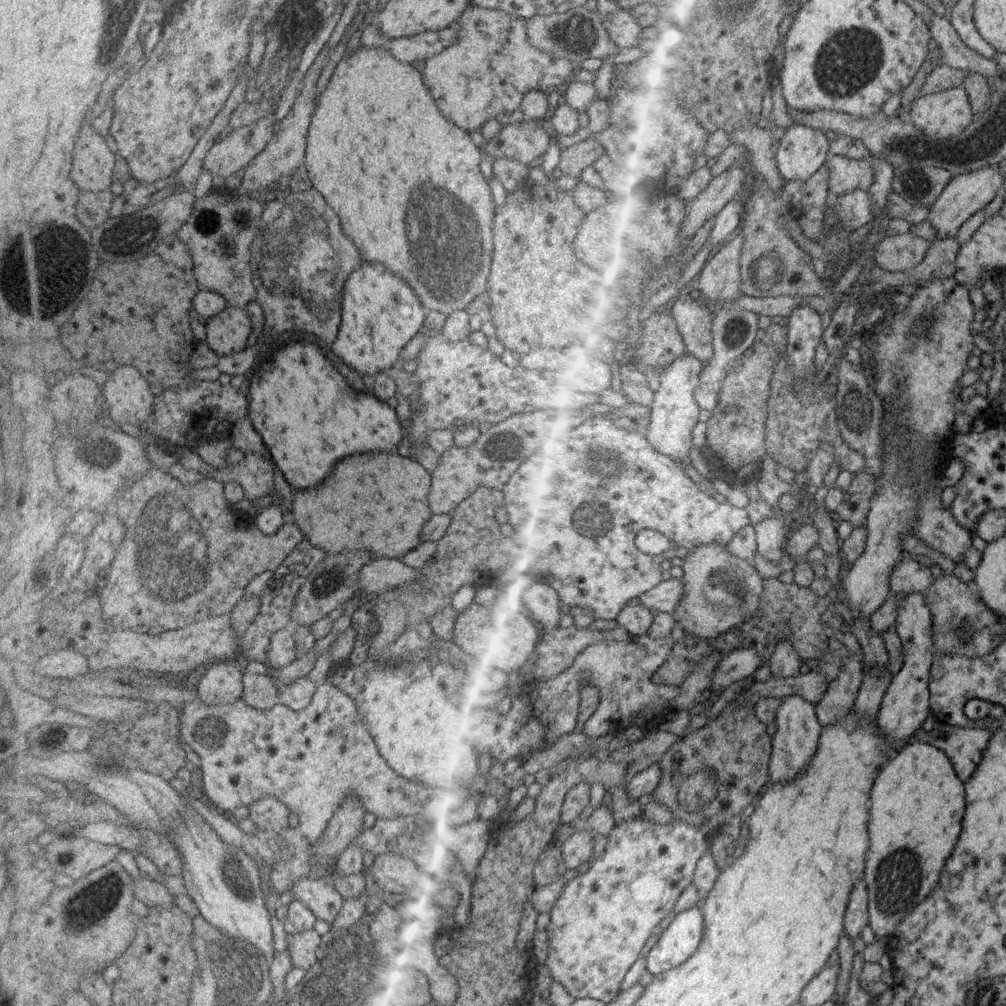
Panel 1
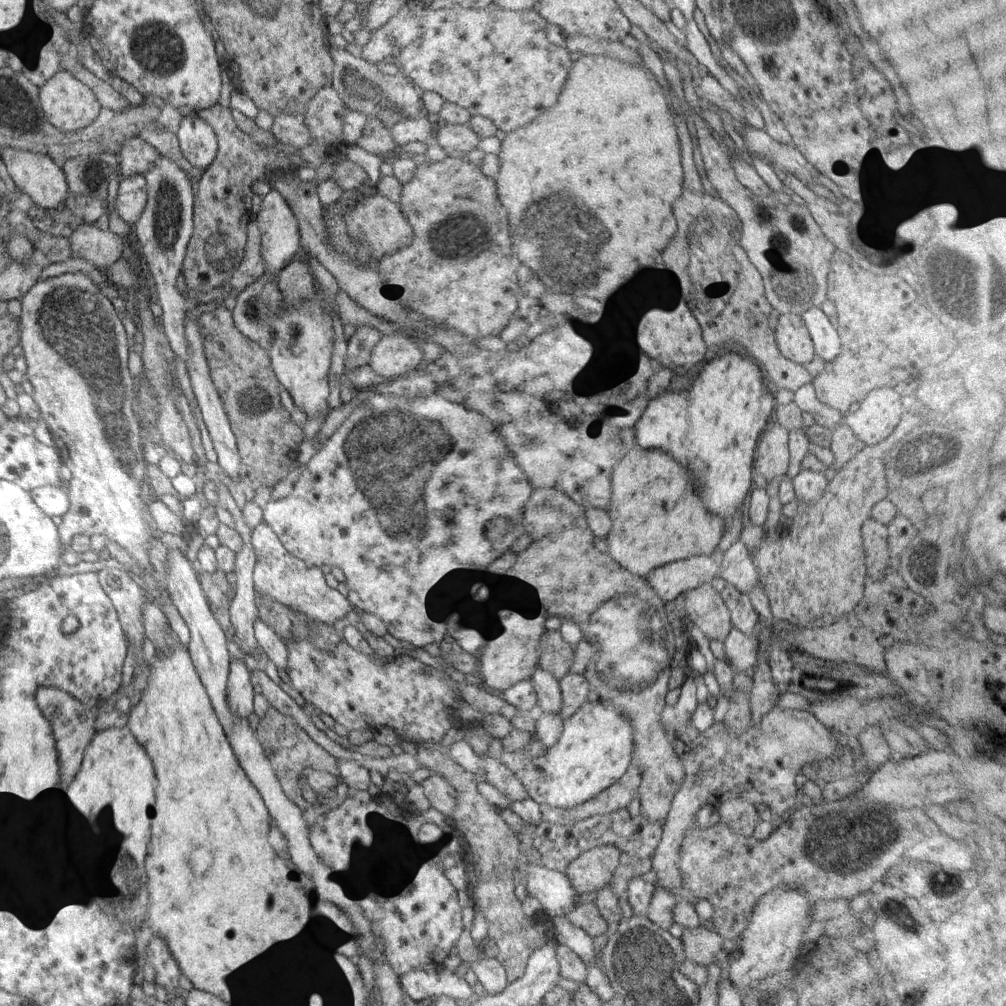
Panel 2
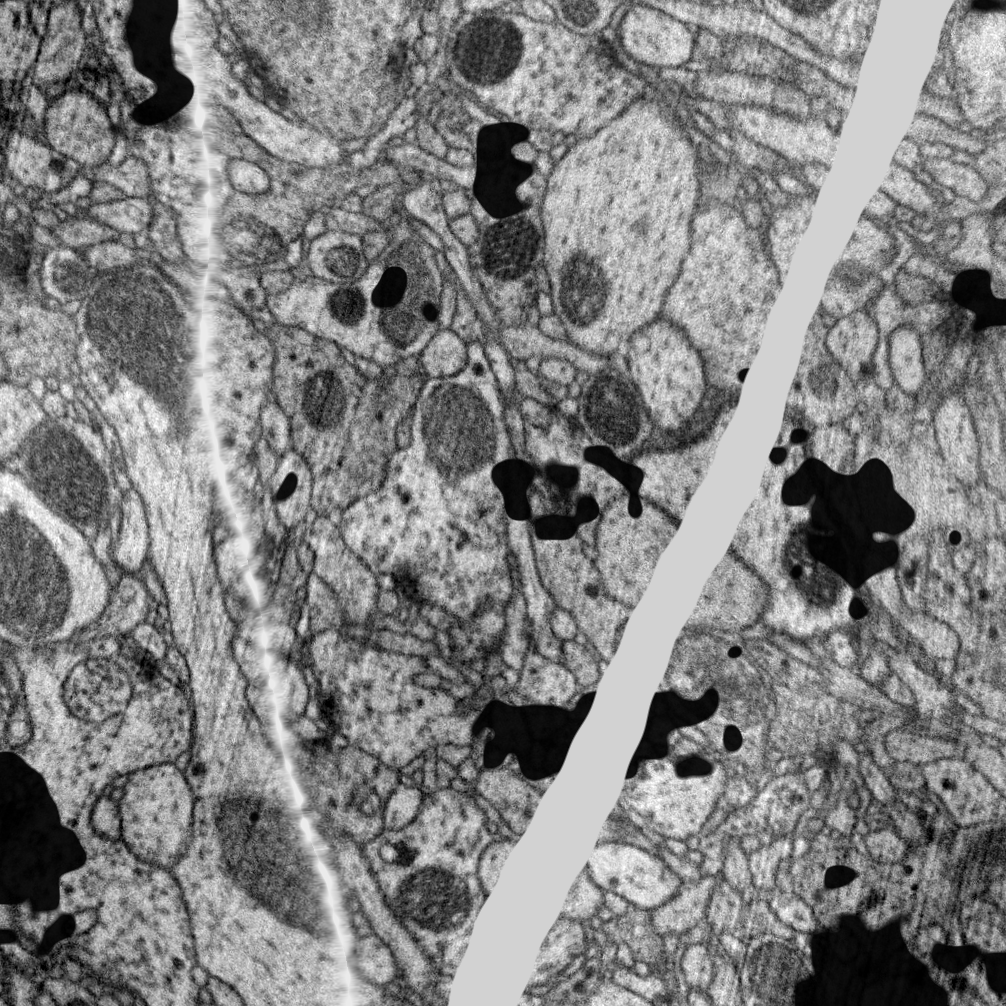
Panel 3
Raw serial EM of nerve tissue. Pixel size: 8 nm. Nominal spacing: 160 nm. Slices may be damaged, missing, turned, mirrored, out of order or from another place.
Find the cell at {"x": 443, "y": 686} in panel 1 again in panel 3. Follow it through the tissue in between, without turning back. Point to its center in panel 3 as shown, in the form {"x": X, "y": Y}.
{"x": 670, "y": 795}

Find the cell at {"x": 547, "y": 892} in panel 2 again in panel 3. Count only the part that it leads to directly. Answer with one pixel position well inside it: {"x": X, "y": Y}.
{"x": 645, "y": 881}

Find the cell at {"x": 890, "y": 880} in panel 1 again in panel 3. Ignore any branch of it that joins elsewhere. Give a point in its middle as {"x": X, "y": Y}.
{"x": 156, "y": 804}

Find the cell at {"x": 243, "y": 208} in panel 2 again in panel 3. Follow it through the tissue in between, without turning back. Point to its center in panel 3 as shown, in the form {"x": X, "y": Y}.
{"x": 258, "y": 225}

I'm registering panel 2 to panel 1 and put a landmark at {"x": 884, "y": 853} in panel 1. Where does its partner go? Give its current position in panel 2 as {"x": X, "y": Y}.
{"x": 138, "y": 866}

